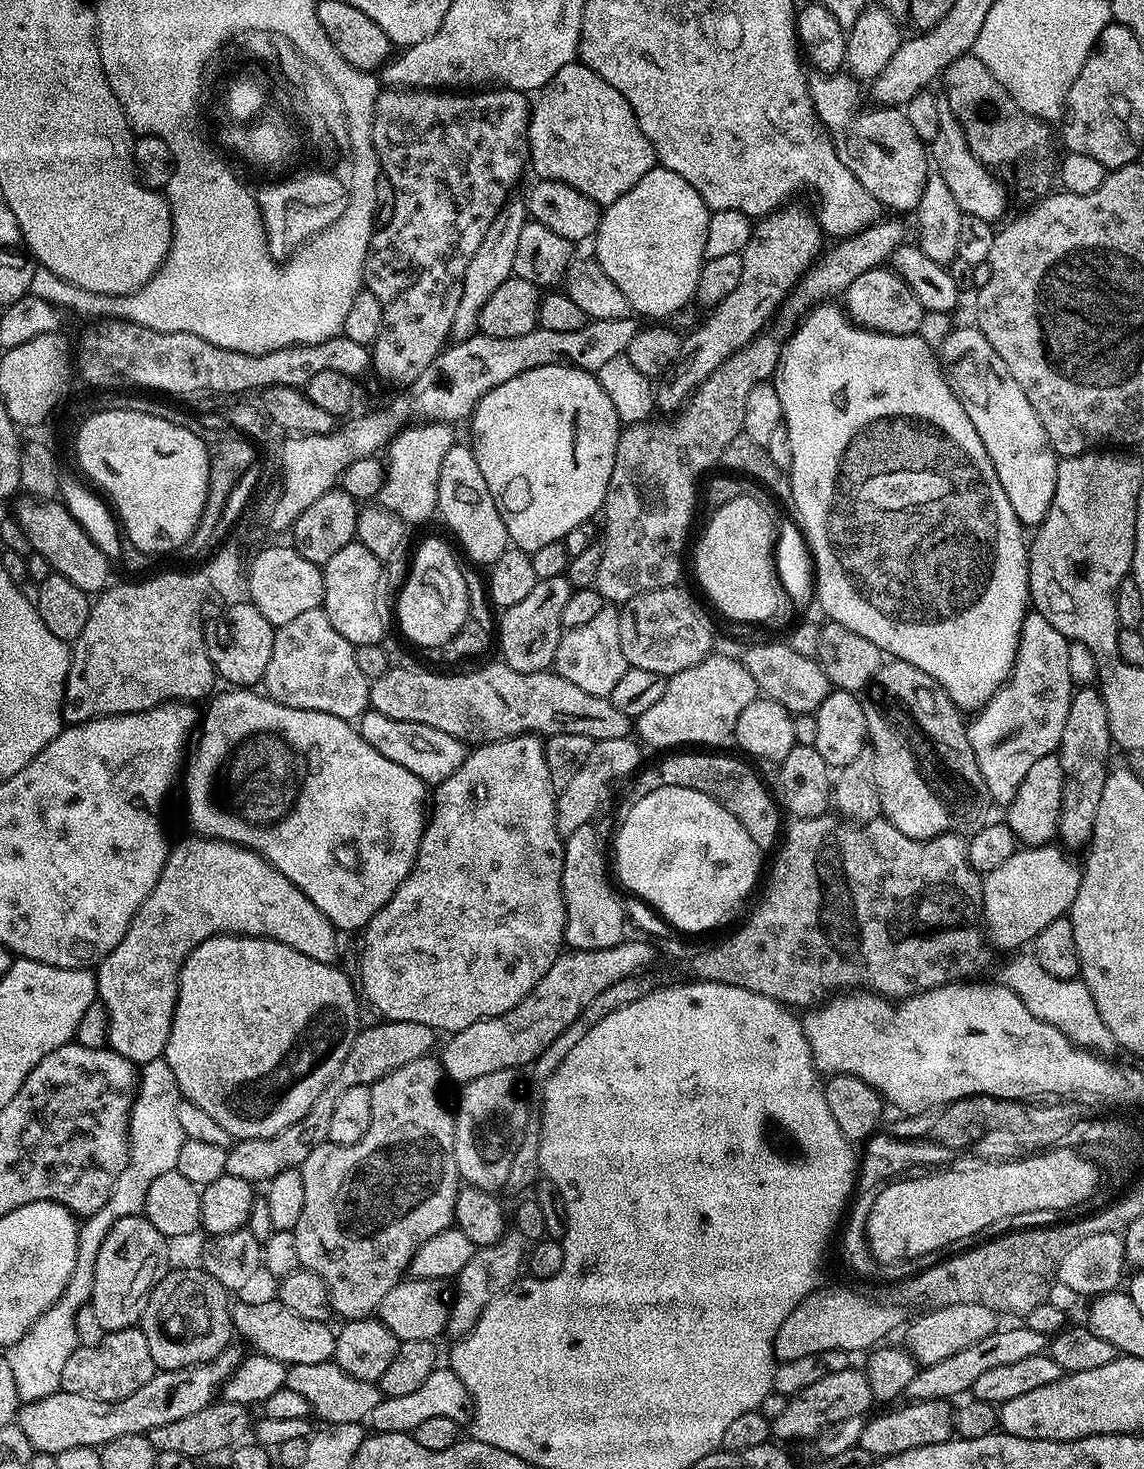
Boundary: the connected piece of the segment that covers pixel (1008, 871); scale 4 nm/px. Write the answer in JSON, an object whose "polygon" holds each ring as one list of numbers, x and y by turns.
{"polygon":[[1052,842,1024,846,1010,854,1002,866,983,873,982,924,986,929,987,943,993,949,1020,950,1023,944,1031,945,1037,934,1050,926,1050,922,1071,909,1078,894,1082,868,1067,855,1071,856,1063,847]]}

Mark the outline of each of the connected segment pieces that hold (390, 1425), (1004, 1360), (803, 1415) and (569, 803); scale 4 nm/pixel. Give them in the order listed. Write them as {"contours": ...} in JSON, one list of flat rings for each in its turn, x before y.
{"contours":[[[437,1366,418,1386,418,1390,413,1390,410,1394,401,1396,384,1396,374,1406,374,1410,368,1415,367,1423,372,1424,371,1431,378,1432,406,1432,412,1433,415,1428,422,1426,422,1422,427,1422,430,1418,450,1418,455,1424,468,1426,472,1423,472,1416,476,1412,476,1407,472,1401,470,1390,466,1390,466,1382,454,1374,451,1366]],[[1023,1326,1017,1328,1004,1328,992,1332,982,1342,974,1342,974,1346,966,1346,966,1350,958,1350,958,1354,950,1354,950,1358,942,1358,942,1362,925,1364,915,1374,910,1386,906,1386,904,1396,909,1401,918,1400,946,1400,951,1401,952,1396,967,1393,974,1386,974,1382,986,1370,995,1370,997,1366,1011,1366,1014,1362,1025,1358,1045,1355,1050,1343,1049,1337,1037,1334]],[[850,1366,846,1370,838,1370,838,1374,826,1374,822,1382,814,1382,814,1386,806,1386,806,1390,802,1390,797,1396,788,1397,786,1410,782,1410,782,1414,771,1421,770,1432,780,1442,811,1441,838,1422,846,1422,846,1418,868,1414,872,1407,874,1401,866,1374,859,1367]],[[628,736,597,740,593,743,590,758,586,758,586,766,582,766,582,770,578,770,578,774,574,774,574,778,570,778,570,782,566,782,566,786,559,789,556,798,556,829,560,837,566,838,581,826,593,823,592,815,599,810,604,791,615,780,628,775,631,777,641,767,640,751,641,745]]]}

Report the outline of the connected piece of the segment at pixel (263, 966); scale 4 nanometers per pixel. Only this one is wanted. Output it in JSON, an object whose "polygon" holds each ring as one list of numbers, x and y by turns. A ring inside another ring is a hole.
{"polygon":[[211,936,206,938,186,958,178,978,178,994,174,1006,174,1018,170,1026,170,1038,164,1047,162,1059,174,1070,174,1078,180,1087,183,1099,194,1102,201,1110,206,1110,210,1118,215,1118,236,1140,246,1138,270,1138,286,1126,294,1126,310,1106,314,1106,314,1098,326,1090,326,1086,338,1074,338,1066,346,1062,346,1054,354,1046,354,1038,362,1027,360,1008,356,1005,358,990,354,980,347,976,336,964,314,962,314,958,306,958,306,954,298,954,294,946,286,946,282,942,267,940,265,936]]}

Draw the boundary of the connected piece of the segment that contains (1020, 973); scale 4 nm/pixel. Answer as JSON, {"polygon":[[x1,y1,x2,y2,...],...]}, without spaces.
{"polygon":[[1024,954,1013,955,1016,956,1013,960,1008,960,1001,966,998,980,1010,990,1014,990,1014,994,1018,994,1022,1002,1026,1002,1026,1010,1030,1010,1034,1018,1062,1030,1062,1034,1066,1034,1066,1038,1078,1048,1097,1054,1112,1054,1108,1052,1117,1051,1116,1039,1107,1029,1106,1022,1102,1022,1102,1014,1098,1014,1098,1006,1094,1006,1094,998,1083,980,1054,978,1046,974,1042,966,1038,966,1035,955,1020,955]]}

